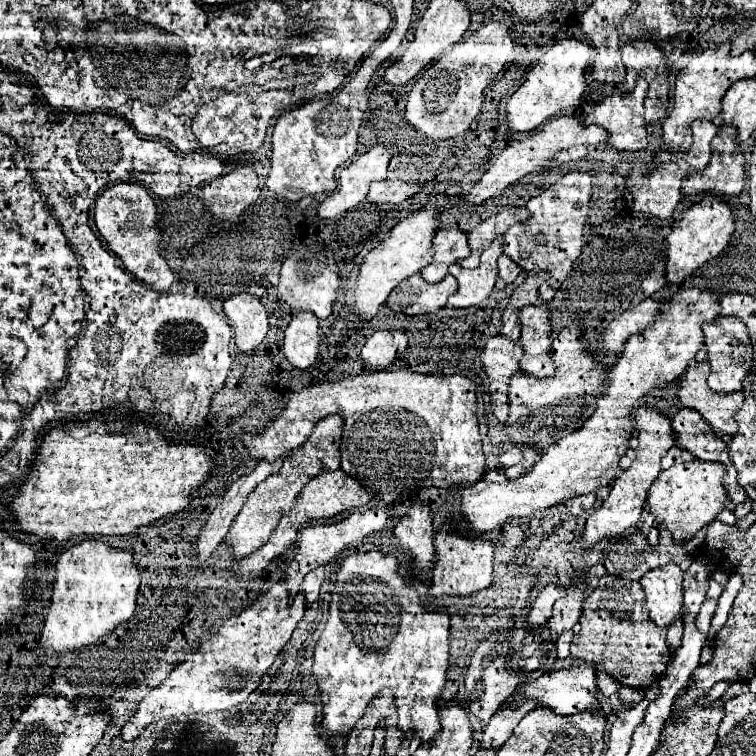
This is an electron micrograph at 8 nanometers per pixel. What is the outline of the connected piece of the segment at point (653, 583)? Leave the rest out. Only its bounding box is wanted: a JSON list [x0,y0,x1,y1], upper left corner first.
[639,563,683,627]

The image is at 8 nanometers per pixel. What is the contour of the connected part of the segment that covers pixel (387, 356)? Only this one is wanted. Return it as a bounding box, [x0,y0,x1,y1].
[361,331,407,369]

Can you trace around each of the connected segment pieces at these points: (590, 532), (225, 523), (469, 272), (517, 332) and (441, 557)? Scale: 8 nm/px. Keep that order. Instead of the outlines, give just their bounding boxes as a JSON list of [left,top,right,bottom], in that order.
[[581,405,677,547],[195,457,283,561],[447,237,503,309],[501,303,521,341],[431,525,493,597]]

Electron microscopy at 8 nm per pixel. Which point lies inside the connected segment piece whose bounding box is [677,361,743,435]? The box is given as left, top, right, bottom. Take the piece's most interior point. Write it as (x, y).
(718, 409)

